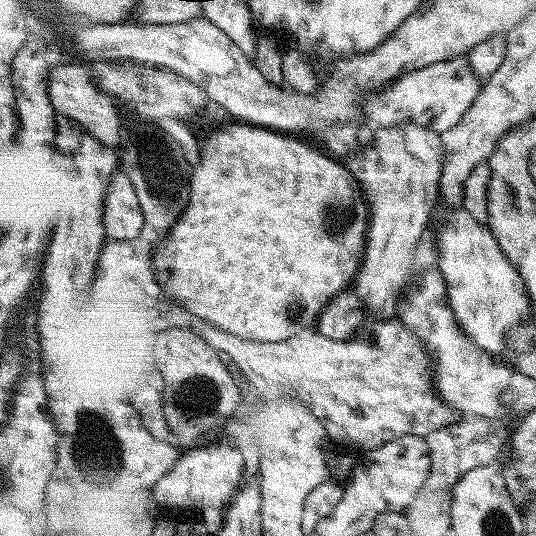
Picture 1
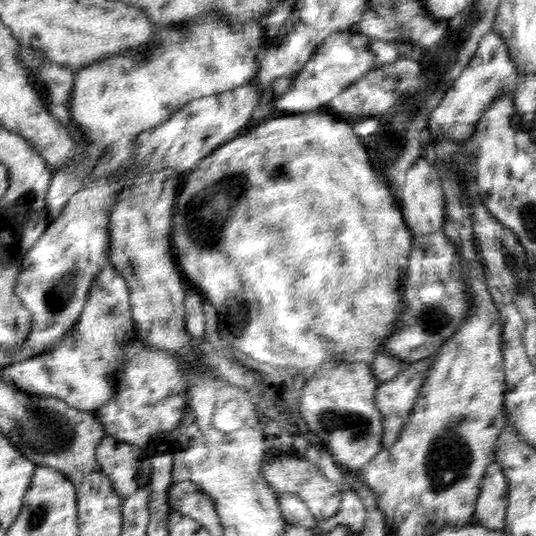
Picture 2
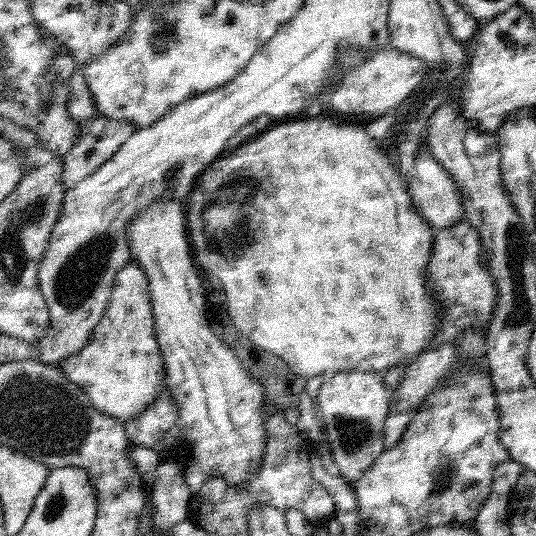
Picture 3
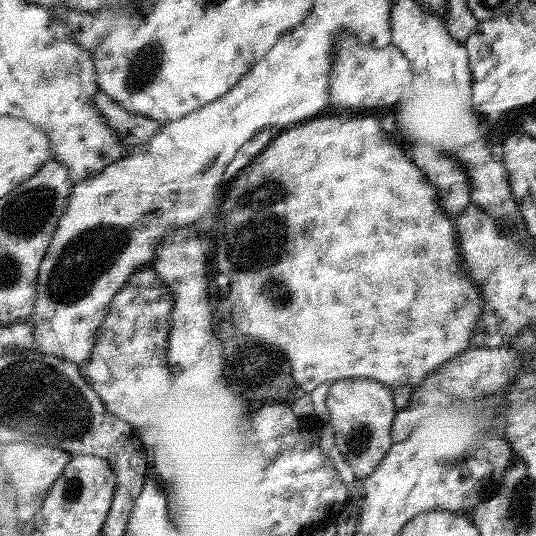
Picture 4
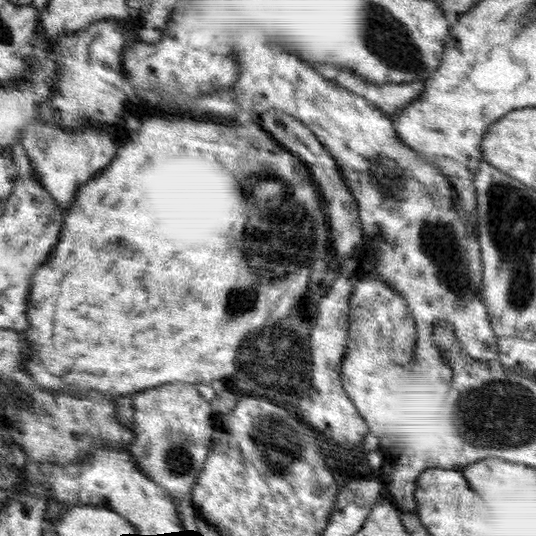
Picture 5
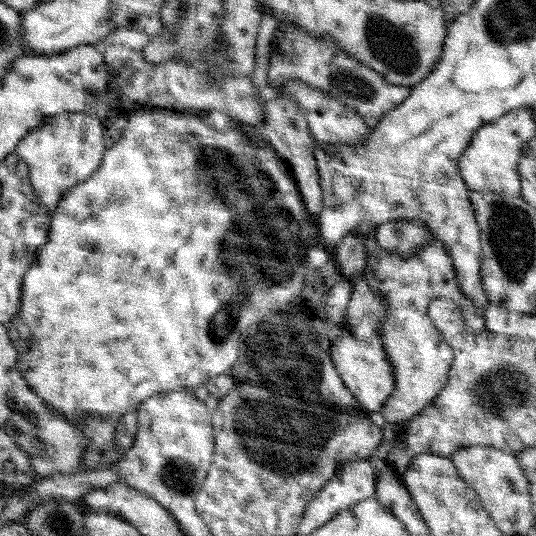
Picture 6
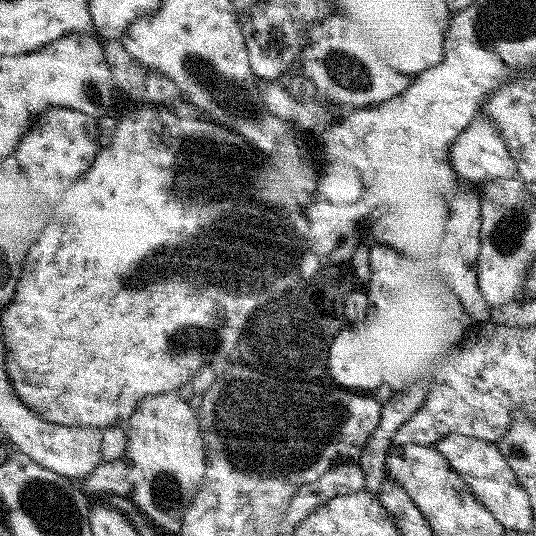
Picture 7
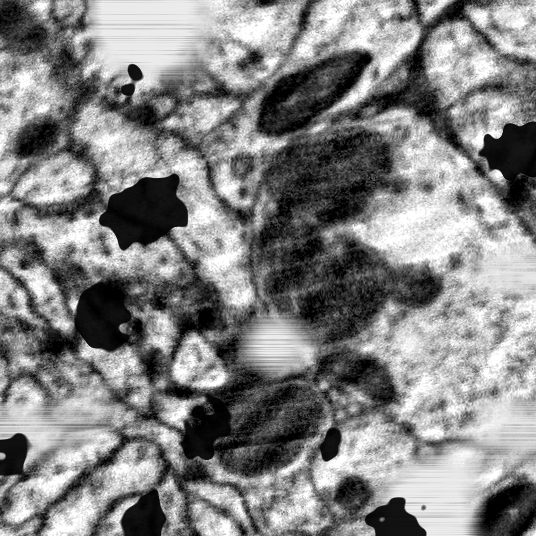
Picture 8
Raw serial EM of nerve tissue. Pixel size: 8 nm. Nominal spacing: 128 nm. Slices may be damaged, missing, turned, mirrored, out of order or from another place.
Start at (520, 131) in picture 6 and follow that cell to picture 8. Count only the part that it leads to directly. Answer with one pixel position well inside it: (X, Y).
(53, 183)

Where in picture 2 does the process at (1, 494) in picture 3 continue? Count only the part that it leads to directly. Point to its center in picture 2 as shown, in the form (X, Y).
(4, 474)

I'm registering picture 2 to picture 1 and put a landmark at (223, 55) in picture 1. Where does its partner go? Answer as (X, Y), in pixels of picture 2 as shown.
(317, 60)

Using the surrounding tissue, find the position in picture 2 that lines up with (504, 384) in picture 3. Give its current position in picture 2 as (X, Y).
(515, 382)

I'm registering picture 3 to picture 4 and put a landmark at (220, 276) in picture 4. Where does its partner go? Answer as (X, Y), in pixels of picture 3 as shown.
(212, 269)

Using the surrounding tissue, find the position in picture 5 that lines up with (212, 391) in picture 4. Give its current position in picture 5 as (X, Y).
(312, 393)

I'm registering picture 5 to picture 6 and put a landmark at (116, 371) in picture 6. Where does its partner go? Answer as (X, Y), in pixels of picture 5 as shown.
(105, 368)

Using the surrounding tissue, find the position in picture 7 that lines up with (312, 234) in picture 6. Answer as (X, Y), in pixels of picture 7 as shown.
(317, 229)

